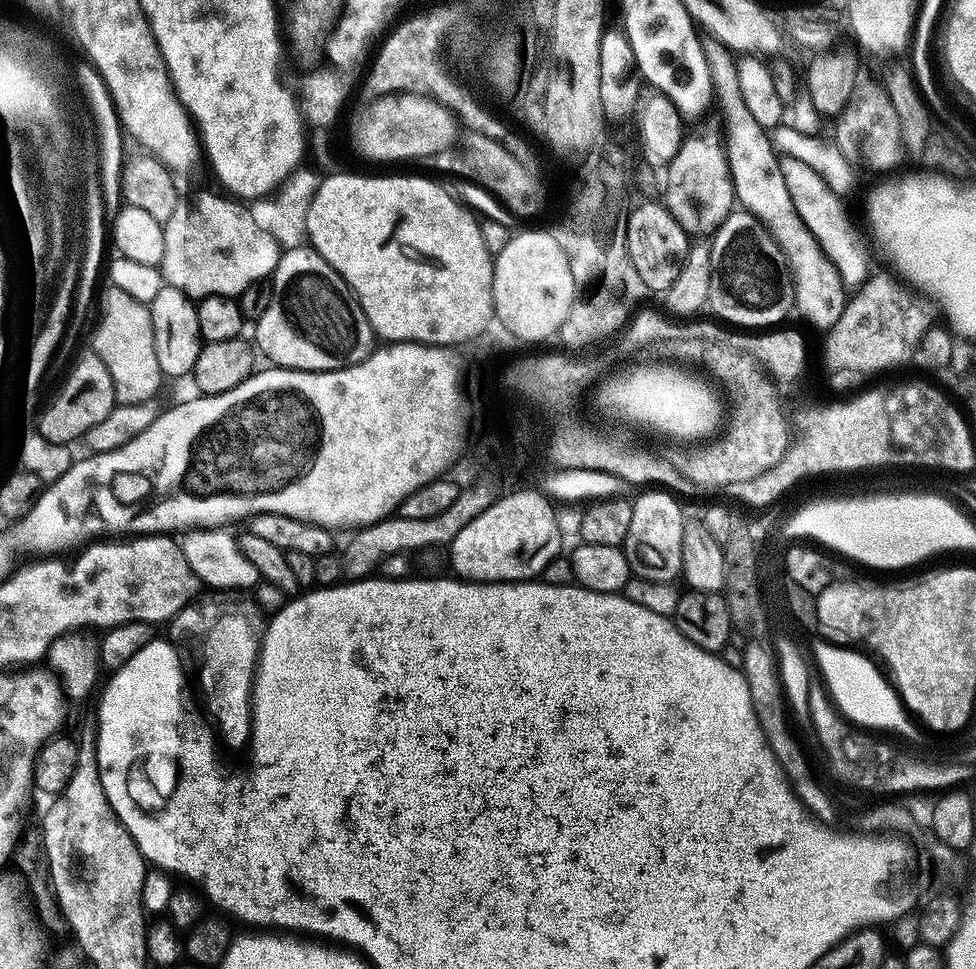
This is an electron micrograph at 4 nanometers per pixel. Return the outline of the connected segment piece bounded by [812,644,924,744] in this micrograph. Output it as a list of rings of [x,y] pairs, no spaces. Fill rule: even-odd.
[[[836,644],[815,645],[812,656],[816,658],[819,675],[832,702],[846,720],[853,725],[892,732],[907,743],[921,743],[923,729],[905,708],[892,682],[868,657],[848,648],[839,648]]]

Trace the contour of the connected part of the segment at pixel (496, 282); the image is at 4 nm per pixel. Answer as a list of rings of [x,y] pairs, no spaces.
[[[546,230],[546,232],[520,232],[517,234],[509,235],[506,246],[502,246],[502,250],[495,253],[492,261],[492,310],[495,316],[502,320],[502,323],[511,334],[516,336],[517,341],[523,342],[524,340],[528,344],[538,344],[534,346],[540,346],[543,340],[548,340],[557,335],[559,327],[562,326],[562,322],[570,314],[571,306],[578,299],[578,287],[574,282],[574,277],[570,270],[570,262],[568,256],[563,252],[561,246],[558,246],[558,242],[555,241],[553,233]]]

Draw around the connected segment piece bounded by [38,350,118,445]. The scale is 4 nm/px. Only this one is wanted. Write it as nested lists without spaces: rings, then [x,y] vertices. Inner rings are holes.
[[[89,350],[72,368],[60,397],[49,406],[40,420],[39,435],[59,444],[71,445],[72,440],[79,441],[94,426],[116,409],[118,403],[116,382],[107,361],[95,351]]]

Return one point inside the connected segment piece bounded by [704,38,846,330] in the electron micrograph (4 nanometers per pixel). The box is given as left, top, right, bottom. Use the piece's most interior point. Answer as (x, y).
(760, 189)

